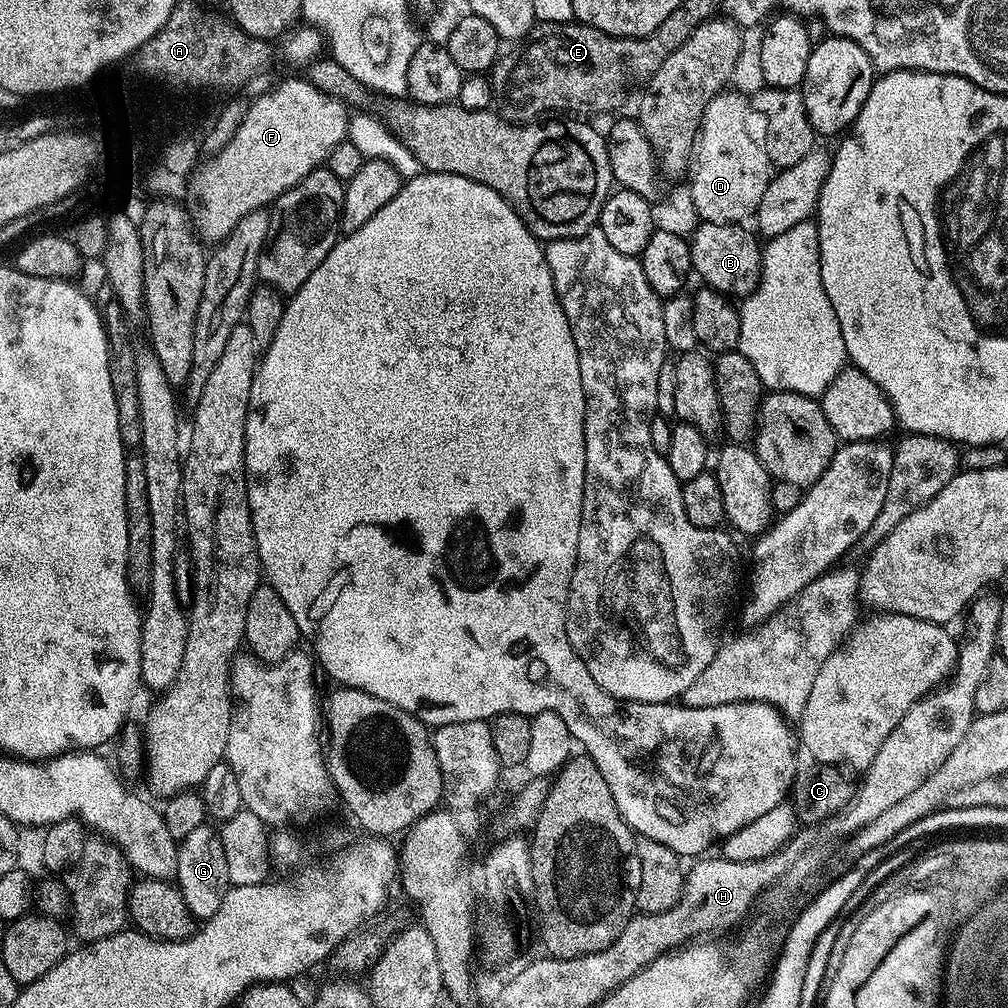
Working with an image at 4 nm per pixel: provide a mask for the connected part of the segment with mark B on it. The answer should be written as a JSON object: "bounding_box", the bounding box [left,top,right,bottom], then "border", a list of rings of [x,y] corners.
{"bounding_box":[690,222,764,298],"border":[[[700,222],[690,236],[692,245],[692,267],[695,275],[701,276],[703,283],[716,292],[723,292],[725,296],[732,298],[746,298],[756,290],[760,284],[760,271],[764,266],[764,253],[761,241],[757,233],[751,228],[744,228],[743,223],[739,224],[705,224]]]}

